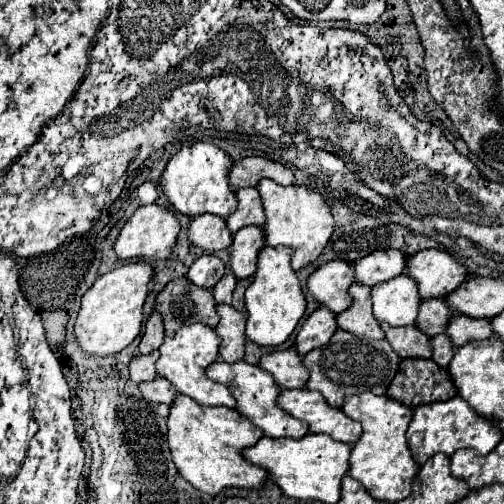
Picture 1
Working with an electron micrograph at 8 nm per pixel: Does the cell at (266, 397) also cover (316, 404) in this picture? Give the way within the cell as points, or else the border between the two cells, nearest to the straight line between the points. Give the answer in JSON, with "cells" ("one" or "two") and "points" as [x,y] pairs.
{"cells":"two","points":[[281,390],[277,400],[278,405],[283,407],[284,411],[287,411],[292,417],[305,421],[309,425],[311,432]]}

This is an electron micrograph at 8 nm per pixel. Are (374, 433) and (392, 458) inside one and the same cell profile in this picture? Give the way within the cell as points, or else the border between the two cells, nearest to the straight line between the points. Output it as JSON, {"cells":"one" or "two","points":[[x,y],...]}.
{"cells":"one","points":[[375,450]]}

